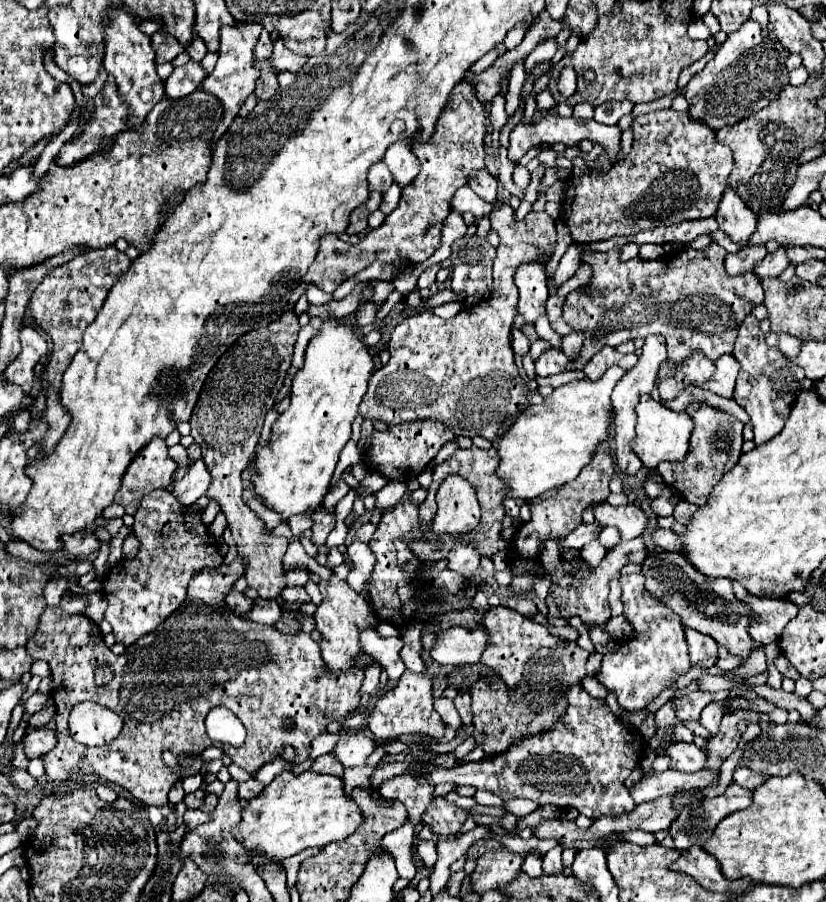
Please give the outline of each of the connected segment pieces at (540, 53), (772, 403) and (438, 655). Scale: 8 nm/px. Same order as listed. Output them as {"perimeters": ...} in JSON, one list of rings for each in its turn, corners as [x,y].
{"perimeters":[[[[545,39],[541,41],[533,51],[531,55],[525,59],[525,69],[533,69],[537,63],[541,61],[547,61],[547,59],[553,59],[553,55],[557,53],[557,39]]],[[[751,313],[745,317],[745,321],[739,327],[739,335],[737,335],[735,347],[733,347],[733,357],[741,365],[733,399],[751,417],[753,431],[755,431],[755,443],[761,445],[761,443],[773,439],[783,429],[785,419],[791,413],[791,403],[793,403],[791,393],[795,393],[795,389],[801,387],[801,379],[805,375],[801,373],[801,367],[787,361],[781,351],[777,351],[775,347],[769,347],[765,343],[765,337],[759,329],[759,321]]],[[[453,627],[437,633],[435,645],[429,655],[445,667],[457,667],[467,663],[477,663],[489,645],[489,633],[485,629],[465,629]]]]}

